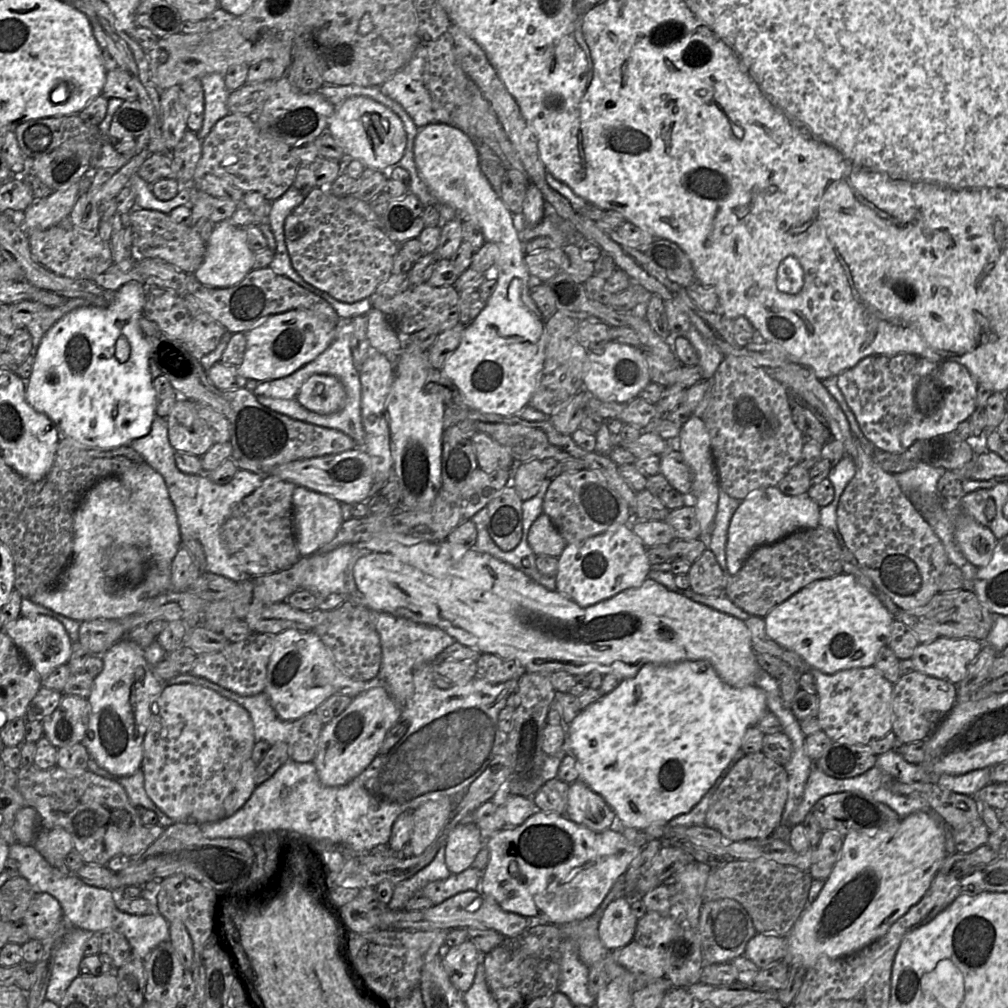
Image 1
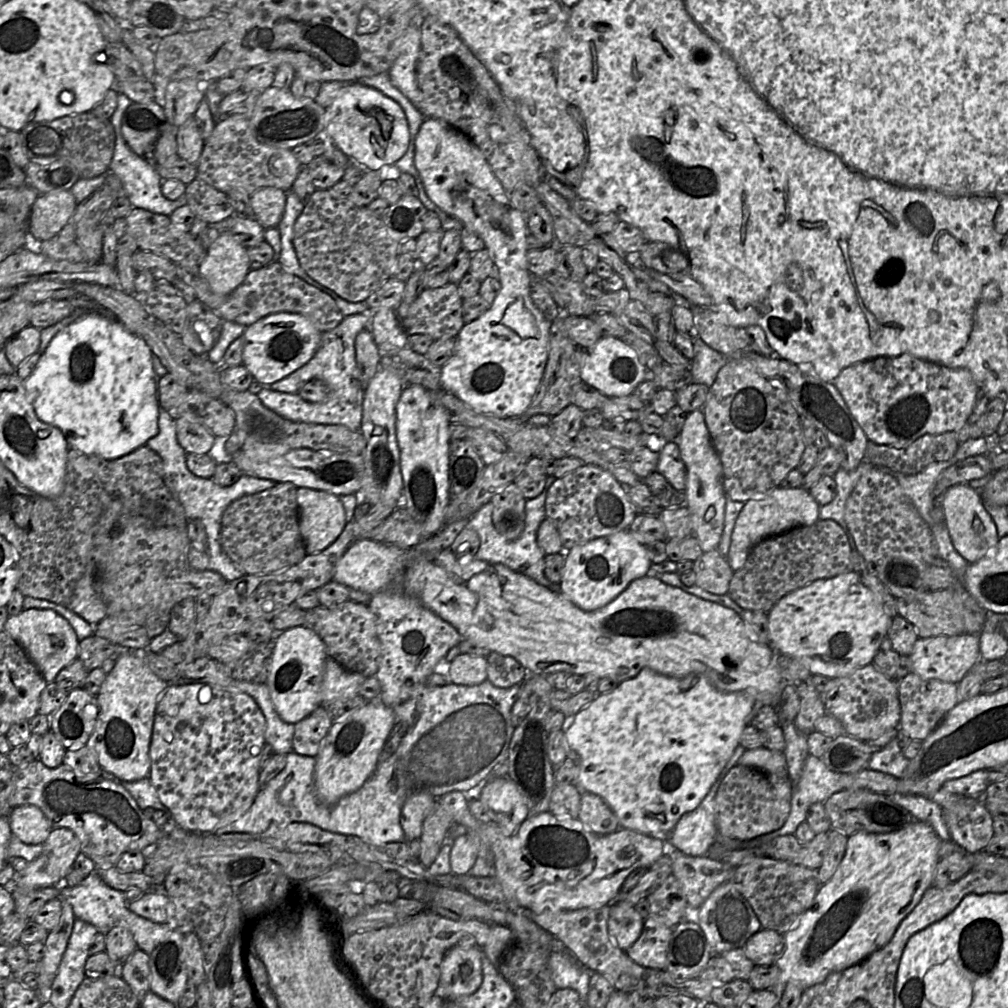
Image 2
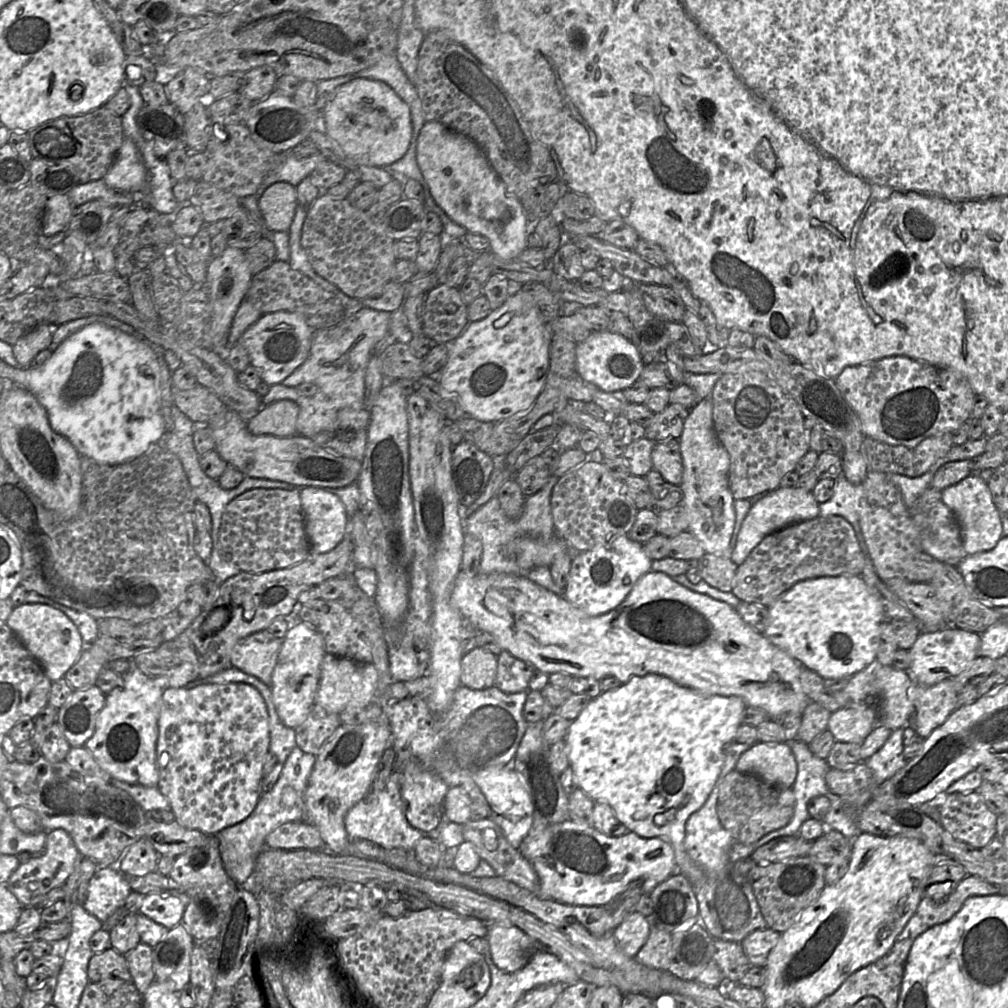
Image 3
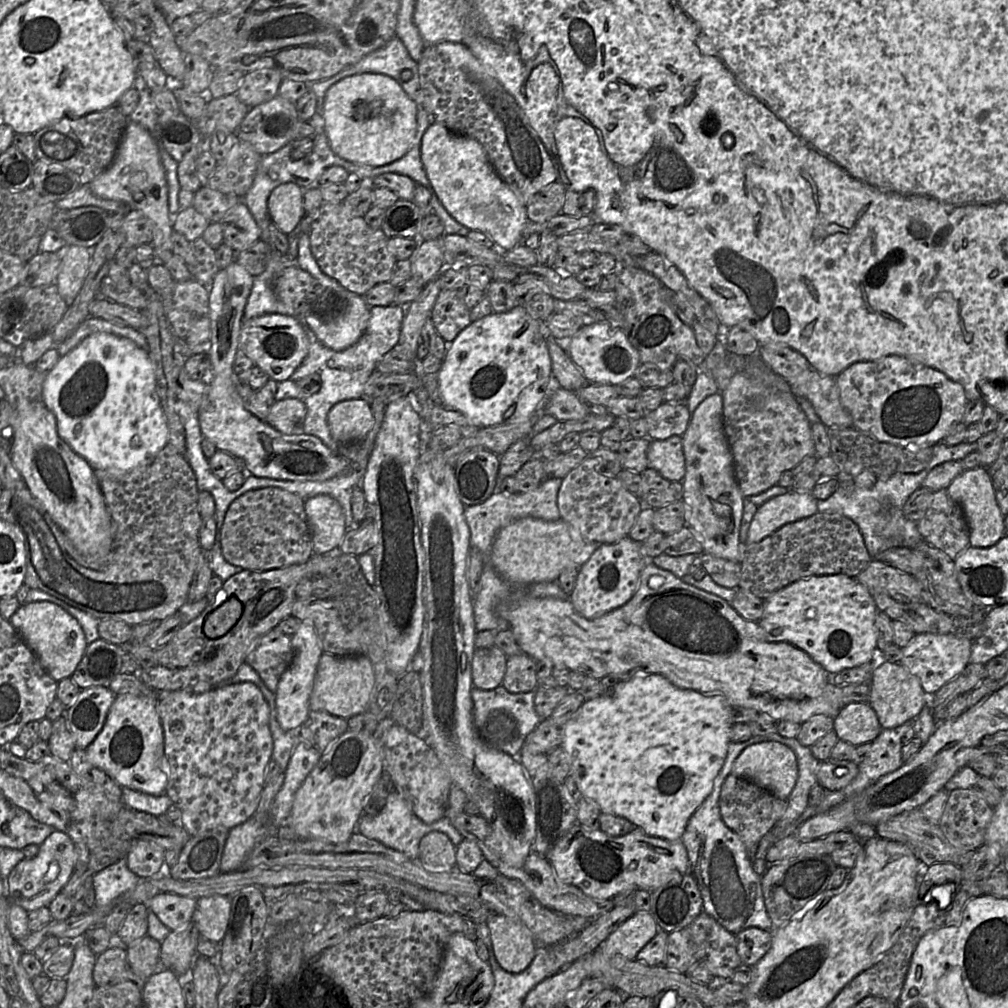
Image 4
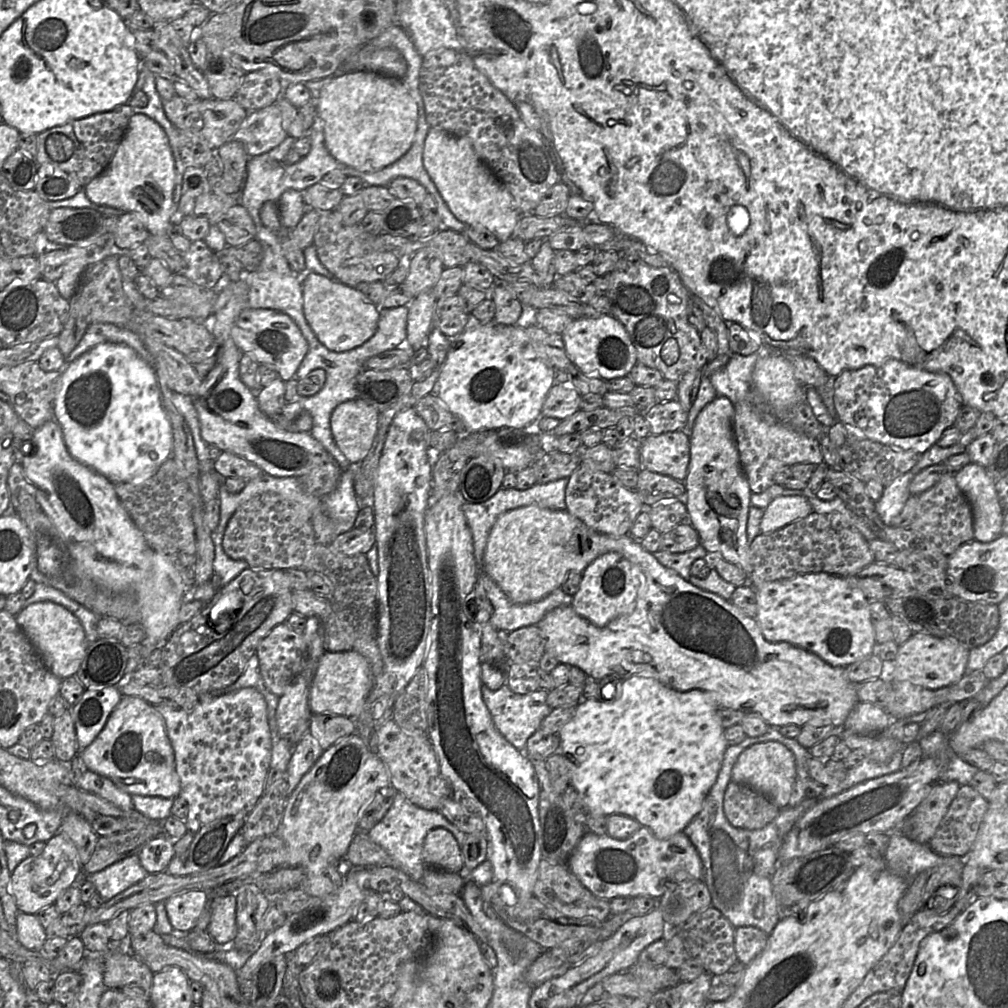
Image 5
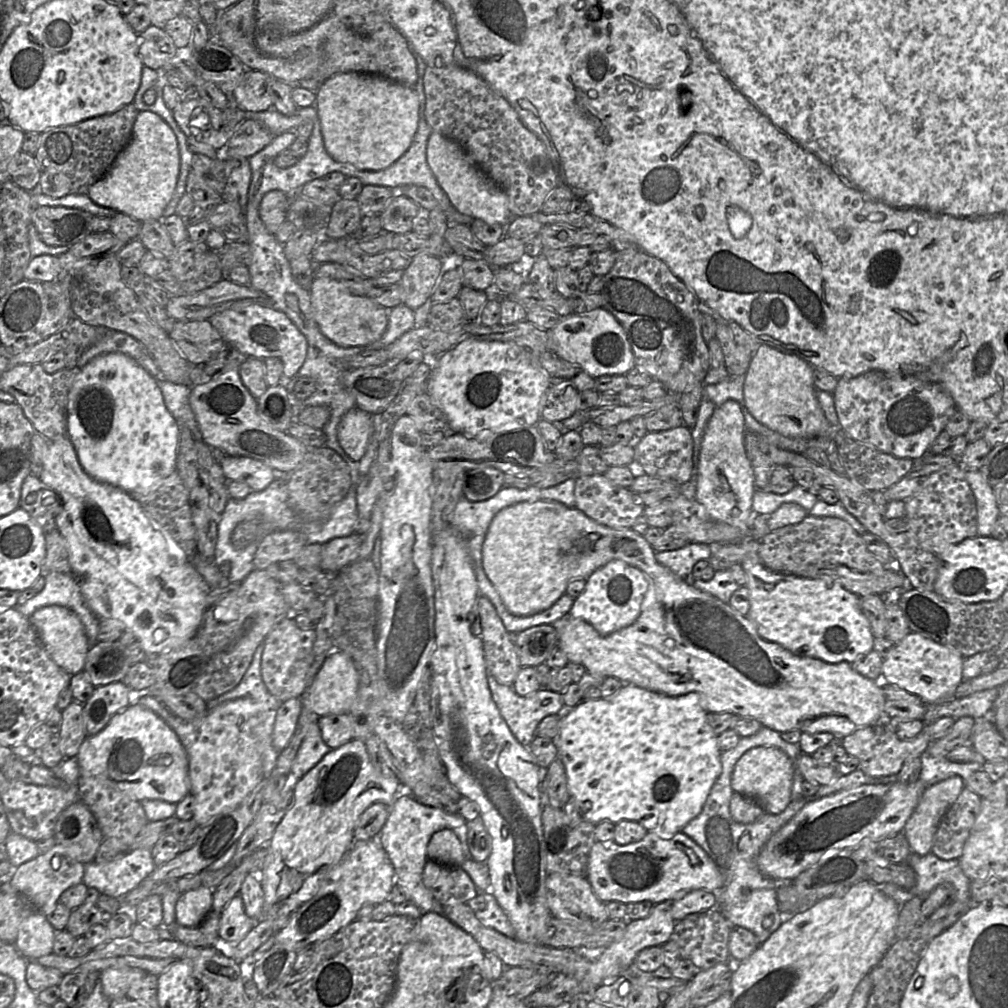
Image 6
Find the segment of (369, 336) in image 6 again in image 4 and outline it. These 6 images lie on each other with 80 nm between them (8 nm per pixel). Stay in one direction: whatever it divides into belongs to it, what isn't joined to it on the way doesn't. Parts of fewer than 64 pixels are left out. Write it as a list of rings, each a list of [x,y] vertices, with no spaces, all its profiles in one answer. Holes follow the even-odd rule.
[[[348,291],[346,299],[338,301],[332,309],[323,313],[307,313],[305,318],[308,327],[323,345],[334,351],[342,351],[355,344],[365,332],[370,318],[370,306],[363,296]]]

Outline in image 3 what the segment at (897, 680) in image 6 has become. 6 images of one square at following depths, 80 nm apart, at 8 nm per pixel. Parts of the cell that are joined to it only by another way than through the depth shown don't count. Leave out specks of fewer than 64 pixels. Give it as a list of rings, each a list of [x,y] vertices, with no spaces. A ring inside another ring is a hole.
[[[946,627],[935,632],[921,632],[908,650],[909,672],[914,681],[923,686],[932,686],[943,680],[953,680],[978,657],[979,647],[980,634],[956,627]]]

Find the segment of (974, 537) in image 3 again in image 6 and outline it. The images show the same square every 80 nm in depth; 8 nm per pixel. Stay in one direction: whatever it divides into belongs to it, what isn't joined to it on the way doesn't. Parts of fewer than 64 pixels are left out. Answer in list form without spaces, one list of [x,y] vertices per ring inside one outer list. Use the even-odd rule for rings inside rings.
[[[966,470],[966,480],[976,500],[978,536],[991,536],[1000,516],[994,489],[979,470]]]

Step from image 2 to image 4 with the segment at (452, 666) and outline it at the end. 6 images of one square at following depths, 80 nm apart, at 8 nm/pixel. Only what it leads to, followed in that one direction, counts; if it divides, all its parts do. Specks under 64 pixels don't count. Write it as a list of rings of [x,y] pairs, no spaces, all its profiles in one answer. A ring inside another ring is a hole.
[[[497,647],[476,649],[472,659],[473,686],[493,690],[502,684],[506,670],[506,655]]]

